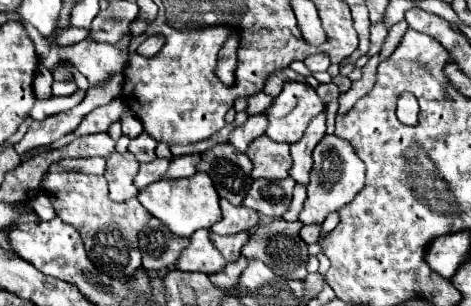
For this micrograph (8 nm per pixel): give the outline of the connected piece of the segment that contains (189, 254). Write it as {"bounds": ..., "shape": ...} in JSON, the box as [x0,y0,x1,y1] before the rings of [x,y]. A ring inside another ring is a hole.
{"bounds":[176,230,226,274],"shape":[[[198,230],[196,234],[192,234],[190,246],[180,254],[180,260],[176,262],[176,268],[182,272],[202,272],[202,274],[214,274],[224,266],[226,260],[210,240],[210,230]]]}

